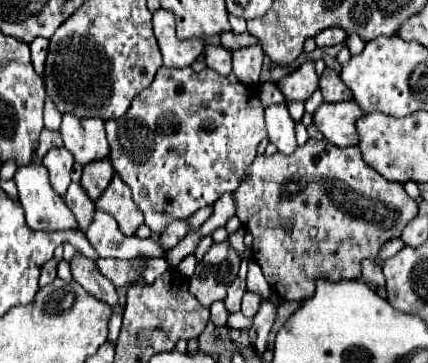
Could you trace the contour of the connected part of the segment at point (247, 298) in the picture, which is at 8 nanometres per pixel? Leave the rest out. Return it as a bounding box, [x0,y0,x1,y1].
[242,293,262,317]

